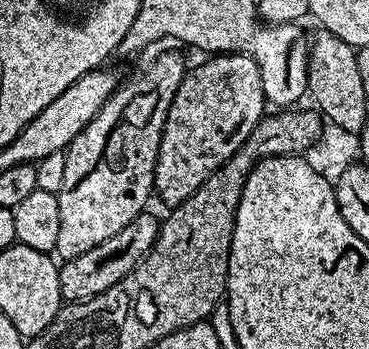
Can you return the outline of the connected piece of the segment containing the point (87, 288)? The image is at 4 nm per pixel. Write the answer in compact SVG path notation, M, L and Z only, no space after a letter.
M149 214L137 215L127 225L123 225L115 237L107 237L103 245L95 245L95 249L87 249L87 253L79 253L79 257L64 260L60 264L59 289L65 303L81 303L111 289L111 285L123 281L123 277L127 277L127 273L139 265L139 261L145 258L157 239L159 219Z

